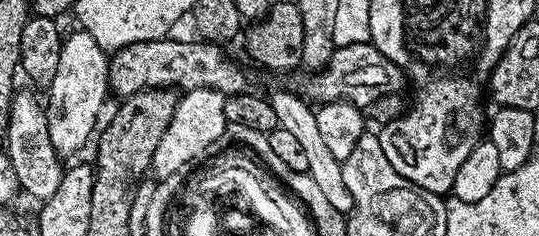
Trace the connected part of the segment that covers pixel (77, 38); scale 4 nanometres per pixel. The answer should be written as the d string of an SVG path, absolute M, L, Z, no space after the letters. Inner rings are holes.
M76 31L64 38L61 42L61 54L59 55L59 68L55 71L55 79L47 90L49 105L44 106L45 118L47 119L47 135L51 137L51 143L55 151L62 158L68 159L72 153L77 153L89 140L94 140L99 129L97 116L105 105L105 96L110 96L109 88L109 57L105 50L97 45L95 39L84 31Z

